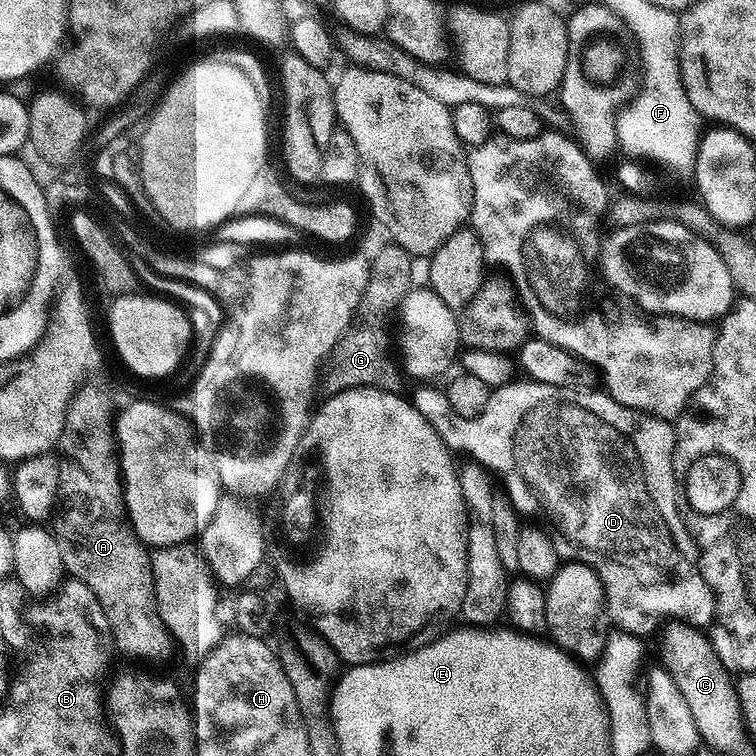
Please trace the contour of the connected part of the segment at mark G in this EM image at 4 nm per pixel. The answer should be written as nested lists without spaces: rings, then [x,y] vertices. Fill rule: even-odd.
[[[388,242],[385,248],[377,250],[376,257],[371,257],[366,290],[362,294],[360,305],[356,308],[355,323],[336,343],[322,372],[322,388],[325,388],[328,396],[351,388],[377,388],[387,392],[400,392],[403,389],[405,377],[394,356],[392,361],[392,356],[388,353],[388,315],[391,312],[393,315],[399,309],[404,296],[413,287],[413,261],[412,253],[395,242]]]

